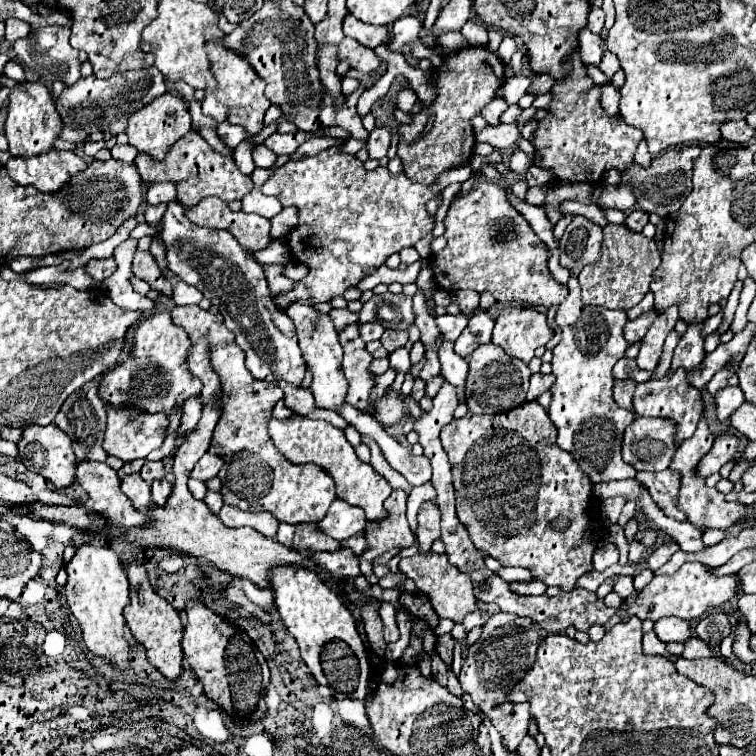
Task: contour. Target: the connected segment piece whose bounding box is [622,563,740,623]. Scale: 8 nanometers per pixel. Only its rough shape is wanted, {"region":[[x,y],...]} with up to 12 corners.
{"region":[[702,563],[654,577],[624,609],[658,621],[702,619],[738,593],[738,577],[714,577]]}

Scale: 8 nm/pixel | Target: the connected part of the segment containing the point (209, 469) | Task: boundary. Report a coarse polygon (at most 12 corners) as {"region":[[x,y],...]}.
{"region":[[204,453],[188,475],[200,481],[218,475],[224,461]]}

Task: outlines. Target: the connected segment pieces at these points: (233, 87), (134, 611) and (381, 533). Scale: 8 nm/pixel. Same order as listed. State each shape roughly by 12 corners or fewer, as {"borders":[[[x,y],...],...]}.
{"borders":[[[206,45],[218,89],[202,113],[216,123],[264,127],[266,81],[236,53]],[[128,565],[126,623],[168,679],[182,673],[184,625],[154,593],[146,569]],[[393,490],[384,502],[388,519],[368,523],[370,547],[360,557],[368,583],[378,581],[374,557],[416,543],[408,527],[406,493]]]}

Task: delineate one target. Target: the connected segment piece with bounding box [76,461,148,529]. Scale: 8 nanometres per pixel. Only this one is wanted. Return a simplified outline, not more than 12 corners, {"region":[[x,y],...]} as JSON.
{"region":[[82,461],[78,483],[90,511],[112,527],[144,527],[106,463]]}

